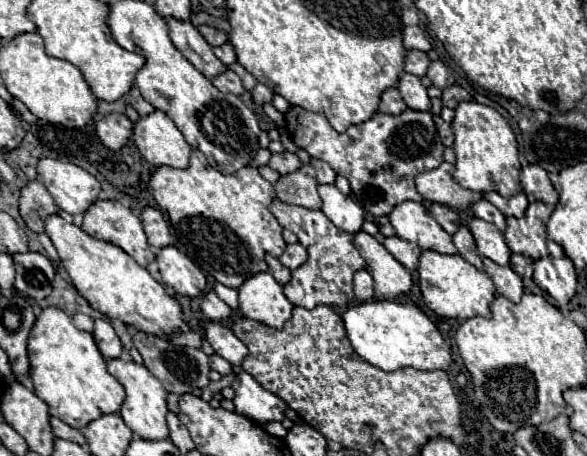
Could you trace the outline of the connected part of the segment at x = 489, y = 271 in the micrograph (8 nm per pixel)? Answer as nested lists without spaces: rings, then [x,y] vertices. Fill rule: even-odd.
[[[483,258],[485,264],[485,274],[493,280],[497,294],[509,298],[511,302],[519,302],[523,296],[523,282],[521,278],[509,268],[509,266],[499,266],[495,262],[491,262],[489,258]]]

